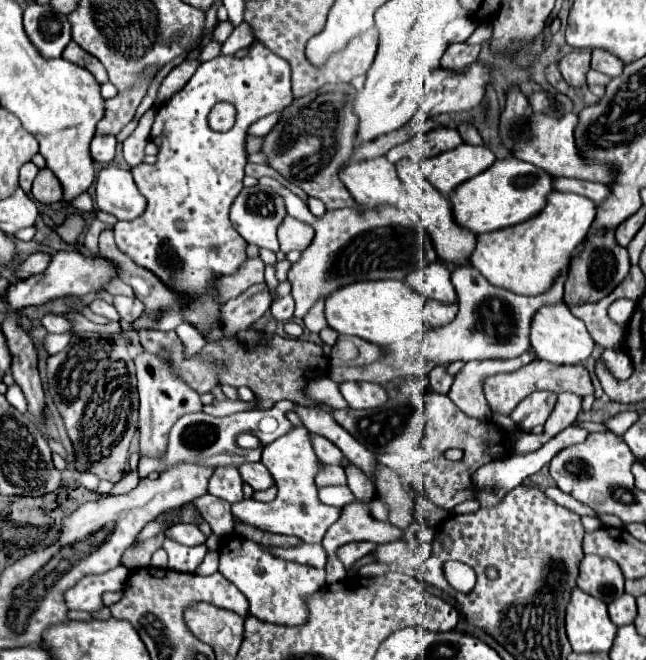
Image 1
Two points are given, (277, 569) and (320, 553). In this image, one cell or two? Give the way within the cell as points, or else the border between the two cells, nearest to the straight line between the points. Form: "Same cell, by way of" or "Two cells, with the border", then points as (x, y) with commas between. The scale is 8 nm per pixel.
Two cells, with the border (262, 547), (272, 556), (276, 556), (276, 558), (307, 565), (307, 567), (325, 569)

